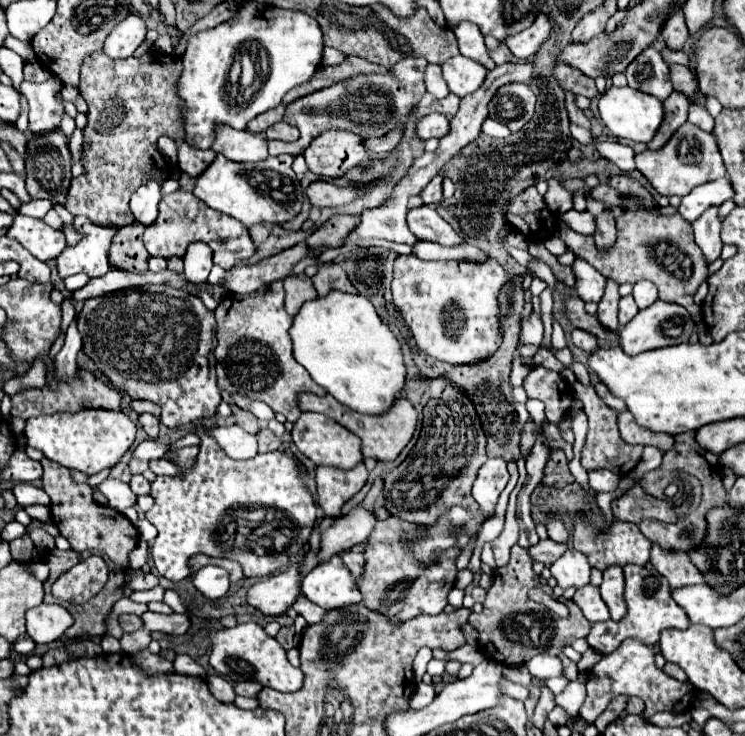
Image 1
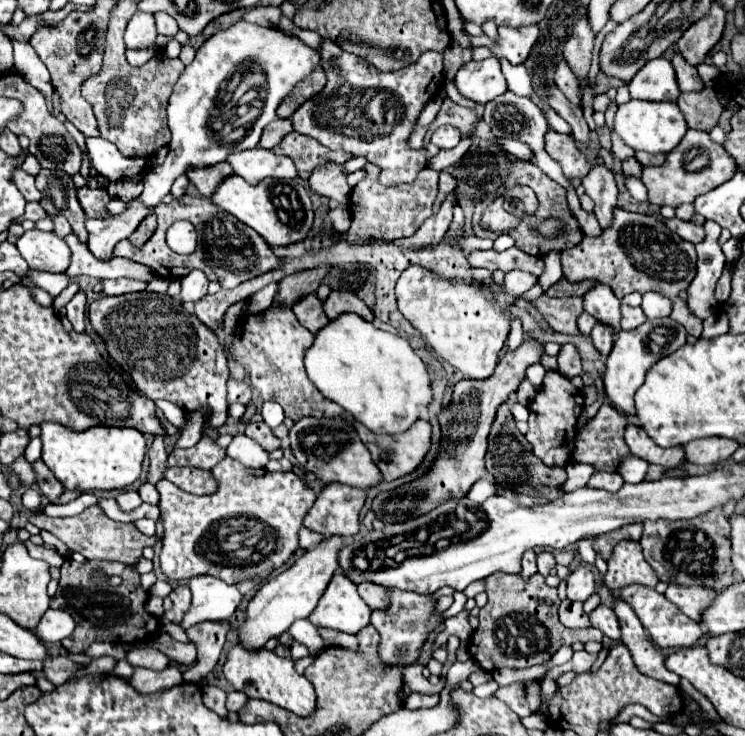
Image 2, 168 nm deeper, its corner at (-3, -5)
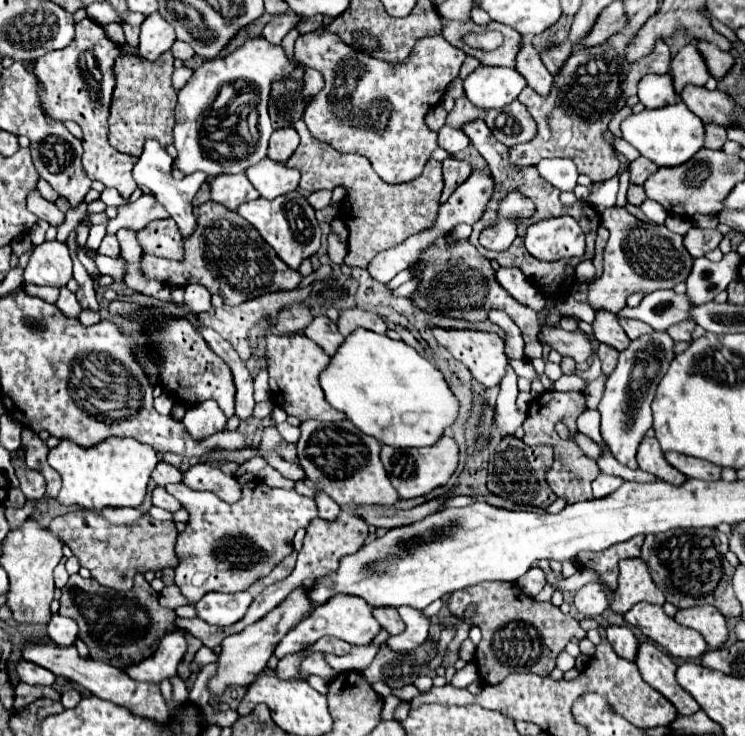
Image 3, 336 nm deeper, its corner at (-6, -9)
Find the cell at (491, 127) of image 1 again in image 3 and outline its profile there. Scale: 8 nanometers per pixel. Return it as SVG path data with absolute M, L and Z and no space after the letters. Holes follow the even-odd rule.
M553 158L553 160L541 160L537 164L539 174L551 182L561 192L573 192L577 186L577 168L567 158Z

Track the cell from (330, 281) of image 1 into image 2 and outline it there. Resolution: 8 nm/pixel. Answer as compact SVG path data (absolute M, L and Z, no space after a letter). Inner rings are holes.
M332 290L328 294L328 298L324 300L324 310L326 310L330 320L340 316L342 312L356 312L356 314L360 314L366 320L374 318L372 310L366 306L366 302L362 298L358 298L352 292L344 292L344 290Z

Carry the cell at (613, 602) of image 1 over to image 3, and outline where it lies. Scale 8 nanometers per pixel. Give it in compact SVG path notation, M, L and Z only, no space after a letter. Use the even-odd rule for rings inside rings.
M643 642L639 646L639 656L635 664L639 666L643 680L657 692L661 692L677 708L677 714L691 716L699 710L699 704L675 680L677 664L655 644Z

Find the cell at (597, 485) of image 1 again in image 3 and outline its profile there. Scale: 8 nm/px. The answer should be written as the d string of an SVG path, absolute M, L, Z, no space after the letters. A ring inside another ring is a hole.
M601 474L599 478L593 480L593 496L595 496L595 498L605 498L605 496L611 494L613 490L617 490L621 484L623 484L621 478L609 476L609 474Z

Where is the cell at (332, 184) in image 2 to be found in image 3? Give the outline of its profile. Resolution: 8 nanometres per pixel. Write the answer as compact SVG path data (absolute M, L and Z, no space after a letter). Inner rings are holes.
M329 190L313 192L313 194L307 198L307 202L309 202L315 210L321 210L321 208L325 208L325 206L331 202L331 192L329 192Z

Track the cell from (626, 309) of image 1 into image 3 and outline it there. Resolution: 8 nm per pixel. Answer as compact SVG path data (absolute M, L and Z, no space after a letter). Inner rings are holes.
M621 318L619 324L623 326L623 330L627 332L627 336L629 336L631 340L635 340L635 338L639 338L639 336L643 336L643 334L651 334L651 332L653 332L651 326L647 326L645 322L639 322L639 320L627 320L627 318Z

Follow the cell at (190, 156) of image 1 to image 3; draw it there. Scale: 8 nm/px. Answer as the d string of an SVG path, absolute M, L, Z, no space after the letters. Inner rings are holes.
M221 174L211 182L211 200L237 210L243 202L259 198L259 192L251 186L245 174Z

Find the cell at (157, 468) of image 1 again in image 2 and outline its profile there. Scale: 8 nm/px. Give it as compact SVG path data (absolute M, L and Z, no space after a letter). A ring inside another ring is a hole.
M170 468L164 472L164 478L190 494L212 494L218 486L210 472L198 468Z

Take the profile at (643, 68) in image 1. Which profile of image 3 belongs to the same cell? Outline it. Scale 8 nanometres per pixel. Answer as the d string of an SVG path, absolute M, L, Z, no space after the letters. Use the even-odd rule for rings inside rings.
M649 74L639 82L639 100L647 110L653 110L675 104L679 96L673 90L673 80L669 74Z

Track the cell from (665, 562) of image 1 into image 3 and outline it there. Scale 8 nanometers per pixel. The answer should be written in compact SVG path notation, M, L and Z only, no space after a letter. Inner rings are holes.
M695 606L687 610L679 610L675 620L687 628L697 630L713 650L721 648L729 638L727 622L723 614L719 614L719 610L713 606Z

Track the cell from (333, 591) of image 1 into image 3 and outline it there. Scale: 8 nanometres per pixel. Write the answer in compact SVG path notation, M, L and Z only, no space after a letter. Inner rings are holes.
M337 594L335 598L331 598L327 604L317 606L313 610L313 614L305 616L297 626L293 626L289 630L289 634L279 642L279 646L275 648L275 656L283 658L291 652L299 652L307 646L311 646L313 642L317 642L321 636L335 636L339 640L345 640L353 646L367 646L373 642L373 638L381 632L379 622L375 620L375 616L371 614L371 606L367 602L363 602L363 598L355 598L355 596L347 596L347 594Z

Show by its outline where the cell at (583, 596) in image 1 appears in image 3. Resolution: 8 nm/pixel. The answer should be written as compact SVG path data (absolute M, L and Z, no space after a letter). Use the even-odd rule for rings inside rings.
M609 626L607 628L607 642L613 646L613 650L615 650L615 654L619 654L619 658L635 662L639 640L631 632L631 628L627 628L627 626Z

